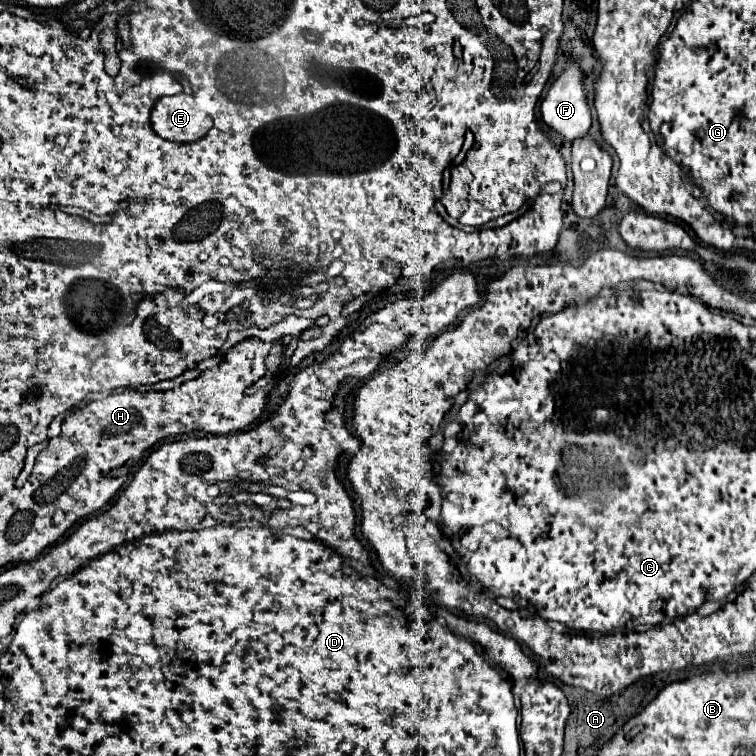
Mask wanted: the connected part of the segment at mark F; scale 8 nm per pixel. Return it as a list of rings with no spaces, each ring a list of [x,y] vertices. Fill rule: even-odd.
[[[568,62],[566,70],[560,74],[560,78],[550,86],[546,98],[542,100],[540,112],[542,112],[544,124],[548,128],[552,128],[556,134],[560,134],[570,144],[578,138],[584,138],[584,134],[588,134],[592,118],[590,118],[590,108],[586,104],[586,92],[582,86],[582,70],[576,62]]]

